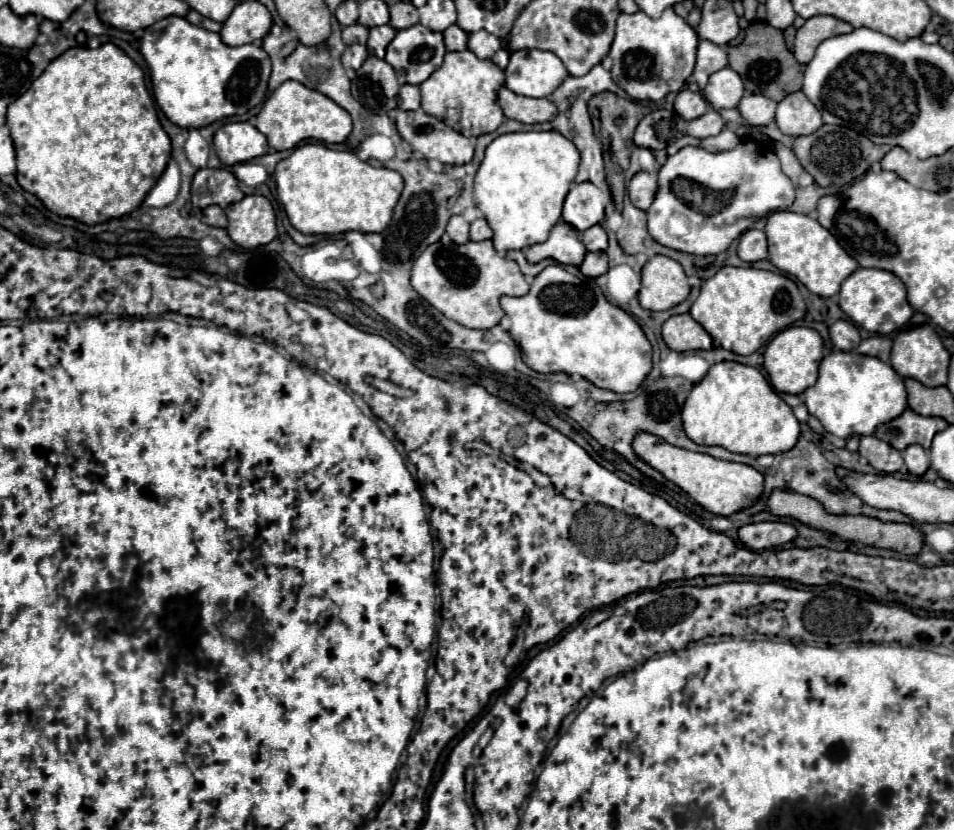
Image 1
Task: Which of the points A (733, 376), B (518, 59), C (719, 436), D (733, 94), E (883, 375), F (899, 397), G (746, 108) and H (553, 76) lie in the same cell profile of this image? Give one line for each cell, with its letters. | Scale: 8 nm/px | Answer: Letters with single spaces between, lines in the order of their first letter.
A C
B H
D
E F
G

